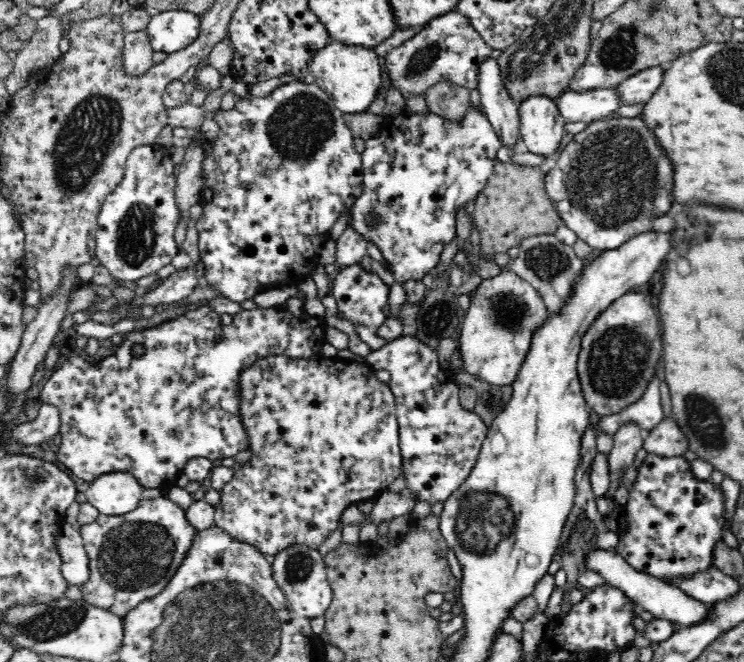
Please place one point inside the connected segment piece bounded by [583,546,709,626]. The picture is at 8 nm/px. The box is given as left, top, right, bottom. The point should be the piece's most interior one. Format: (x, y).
(648, 592)

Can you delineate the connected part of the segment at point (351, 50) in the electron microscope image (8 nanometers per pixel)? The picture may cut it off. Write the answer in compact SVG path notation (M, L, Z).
M330 41L328 46L318 50L316 56L310 60L310 81L329 94L343 113L358 114L368 111L382 84L382 66L378 57L374 49Z

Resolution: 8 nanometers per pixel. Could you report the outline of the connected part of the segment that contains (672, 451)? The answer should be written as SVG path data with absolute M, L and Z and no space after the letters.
M669 417L645 433L643 447L654 456L672 458L683 456L687 451L687 440L678 424Z

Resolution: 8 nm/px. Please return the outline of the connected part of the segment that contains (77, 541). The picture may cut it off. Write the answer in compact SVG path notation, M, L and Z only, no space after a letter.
M62 526L56 543L62 553L61 571L65 579L72 586L84 586L90 580L90 557L84 547L80 527Z

